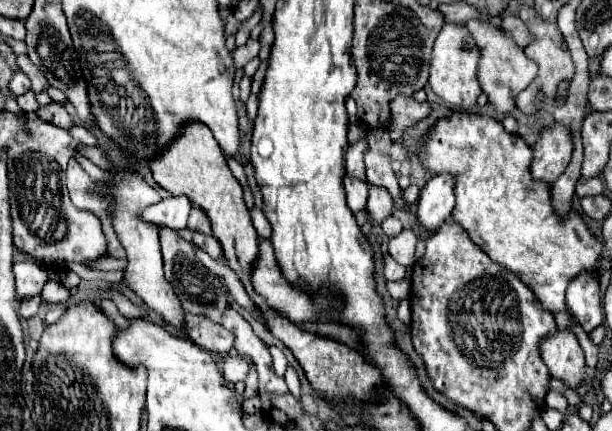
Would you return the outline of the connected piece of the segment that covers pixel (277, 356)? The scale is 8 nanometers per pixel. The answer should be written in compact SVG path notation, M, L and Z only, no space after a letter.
M270 347L270 353L272 353L272 357L274 357L274 371L280 375L280 377L284 377L284 371L286 371L286 367L288 367L288 361L286 361L286 355L278 349L278 347Z

